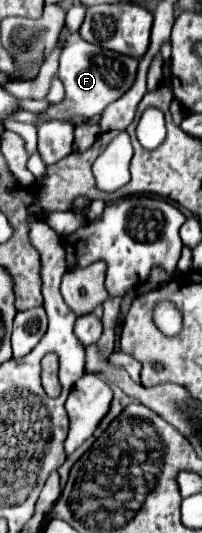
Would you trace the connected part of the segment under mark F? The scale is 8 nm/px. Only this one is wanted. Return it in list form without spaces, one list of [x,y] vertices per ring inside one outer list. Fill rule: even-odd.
[[[62,26],[60,38],[58,38],[62,52],[60,52],[60,70],[58,78],[62,80],[66,88],[66,98],[62,104],[54,104],[48,108],[46,116],[50,120],[70,120],[72,116],[88,116],[96,118],[104,112],[108,104],[118,100],[134,82],[138,60],[130,56],[120,56],[112,50],[104,50],[100,46],[88,44],[82,40],[78,32],[70,32],[66,26]],[[52,114],[52,116],[50,116]]]

